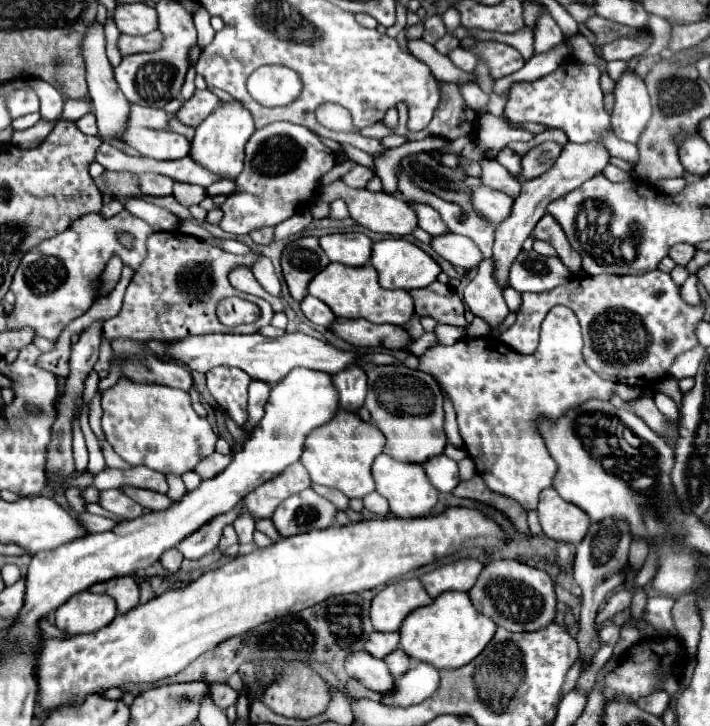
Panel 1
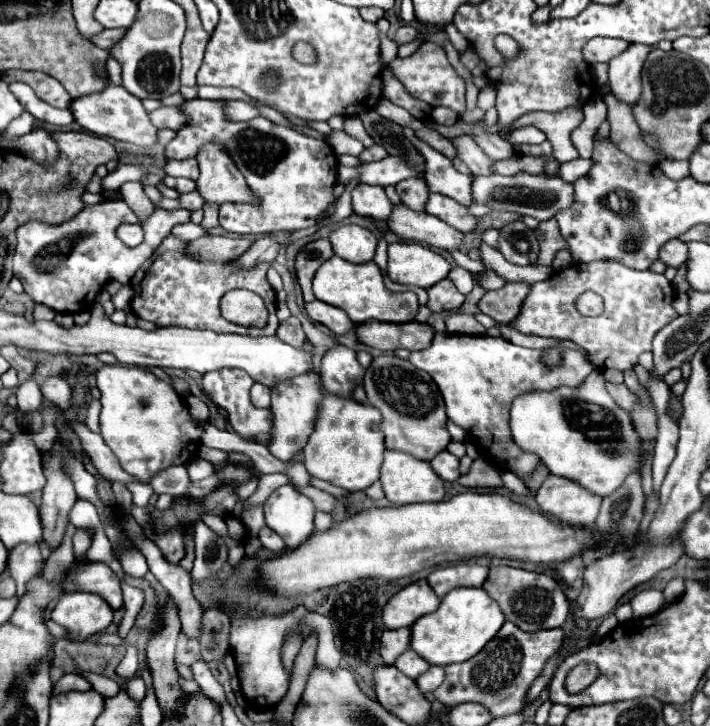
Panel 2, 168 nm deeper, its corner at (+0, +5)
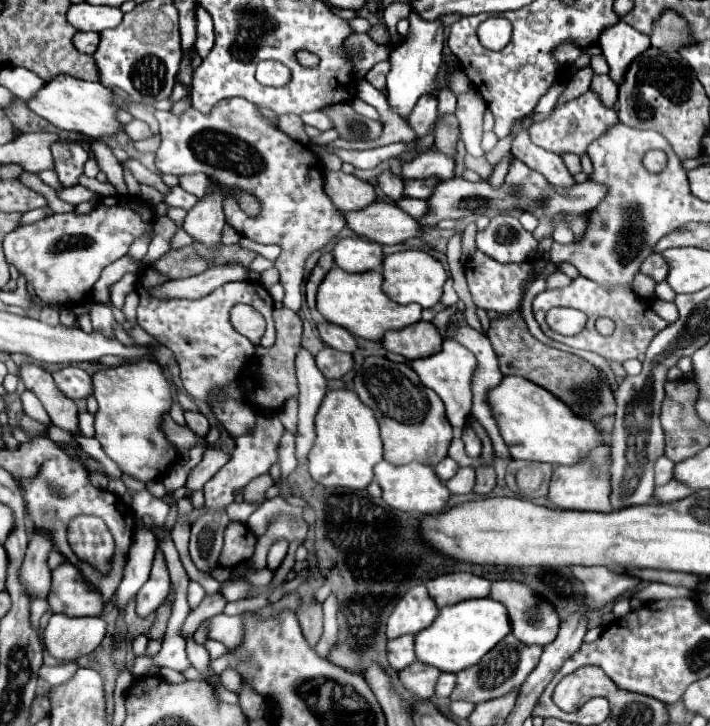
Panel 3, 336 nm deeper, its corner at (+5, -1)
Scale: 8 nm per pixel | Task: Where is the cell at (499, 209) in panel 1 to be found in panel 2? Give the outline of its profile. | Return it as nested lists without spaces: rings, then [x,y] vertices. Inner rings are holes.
[[[404,127],[403,134],[414,143],[414,147],[426,159],[424,181],[426,181],[428,191],[448,195],[466,207],[472,205],[472,191],[470,191],[472,175],[462,175],[460,171],[456,171],[452,161],[448,157],[444,157],[442,153],[438,153],[436,149],[432,149],[428,143],[424,143],[416,137],[411,139],[411,135],[414,134],[411,128]]]

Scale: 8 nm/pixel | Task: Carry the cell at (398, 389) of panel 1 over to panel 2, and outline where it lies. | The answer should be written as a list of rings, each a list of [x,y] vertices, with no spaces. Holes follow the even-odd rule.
[[[394,355],[376,357],[366,369],[364,391],[368,395],[368,403],[380,409],[384,417],[380,423],[380,431],[384,433],[386,449],[404,451],[416,455],[418,459],[430,461],[450,443],[444,399],[432,377],[426,371],[412,367],[410,361],[398,359]]]

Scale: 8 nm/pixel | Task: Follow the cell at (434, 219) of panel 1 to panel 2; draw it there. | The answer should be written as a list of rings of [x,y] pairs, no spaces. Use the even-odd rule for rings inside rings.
[[[404,179],[396,183],[396,193],[404,205],[416,211],[424,211],[424,203],[428,201],[428,189],[422,179]]]

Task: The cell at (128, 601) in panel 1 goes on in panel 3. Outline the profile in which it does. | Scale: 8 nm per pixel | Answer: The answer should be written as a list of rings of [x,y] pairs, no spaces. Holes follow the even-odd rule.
[[[69,561],[53,571],[49,605],[53,613],[67,613],[71,617],[101,615],[105,609],[105,601],[95,589],[91,589],[91,585],[83,581],[79,567]]]

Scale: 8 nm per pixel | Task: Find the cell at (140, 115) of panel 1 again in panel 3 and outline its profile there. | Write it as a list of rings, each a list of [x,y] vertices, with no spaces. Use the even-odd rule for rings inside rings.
[[[69,75],[55,77],[47,85],[43,85],[43,89],[27,105],[33,113],[47,119],[57,129],[75,131],[75,133],[81,133],[89,139],[117,135],[123,129],[123,125],[117,121],[119,107],[115,107],[115,95],[111,93],[111,89],[107,89],[101,83],[79,81],[79,79],[73,79]]]

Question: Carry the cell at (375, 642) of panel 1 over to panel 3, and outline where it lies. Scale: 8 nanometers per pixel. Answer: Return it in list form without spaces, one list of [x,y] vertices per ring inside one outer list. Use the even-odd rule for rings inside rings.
[[[397,637],[387,641],[387,661],[395,671],[401,671],[415,661],[413,641],[415,637]]]

